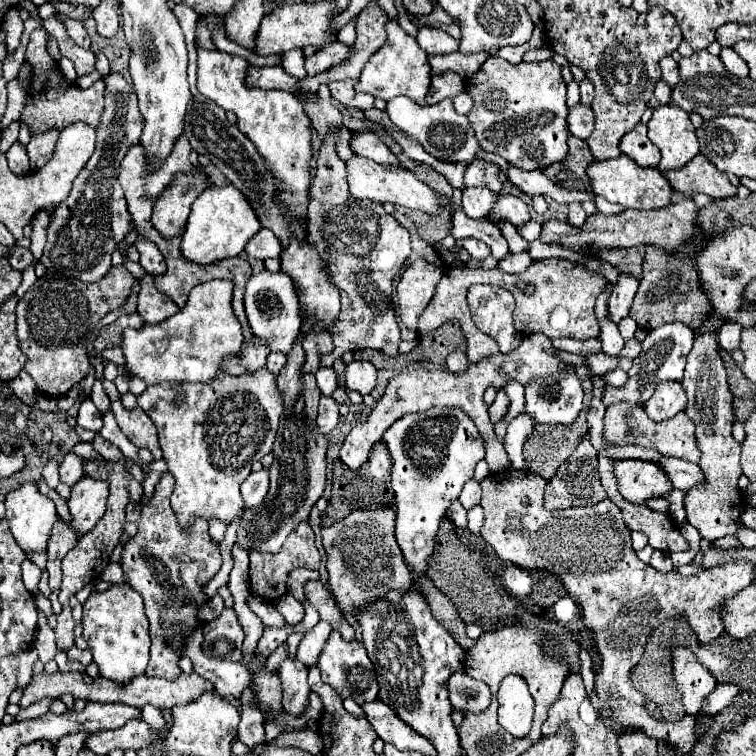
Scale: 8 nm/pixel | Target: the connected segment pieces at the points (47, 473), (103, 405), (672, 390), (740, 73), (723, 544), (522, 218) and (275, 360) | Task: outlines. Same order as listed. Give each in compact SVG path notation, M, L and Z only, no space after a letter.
M51 457L49 459L49 463L45 465L45 469L43 469L43 479L47 481L47 485L49 485L49 489L55 489L57 485L59 485L59 461L55 459L55 457Z
M95 381L95 385L93 385L93 395L91 395L91 399L93 399L93 403L97 405L97 409L99 409L101 413L107 413L107 411L109 411L111 401L109 401L109 397L105 395L103 385L101 385L99 381Z
M665 381L655 387L653 397L645 403L645 411L653 421L665 421L679 411L683 411L687 405L685 389L679 381Z
M721 49L721 61L725 63L725 69L737 77L747 77L749 75L749 67L743 59L739 59L739 55L733 49Z
M727 535L727 537L717 539L717 541L713 543L713 547L719 547L719 549L723 549L723 551L731 551L731 549L739 549L741 543L739 543L739 539L735 539L735 535Z
M499 195L499 199L495 201L491 213L485 219L495 223L495 225L499 221L509 221L515 227L523 227L529 221L527 215L529 215L529 207L519 197L515 197L515 195Z
M269 353L269 357L267 357L267 369L269 369L275 377L279 377L279 373L281 373L283 367L285 367L285 363L287 363L287 357L285 357L283 353Z

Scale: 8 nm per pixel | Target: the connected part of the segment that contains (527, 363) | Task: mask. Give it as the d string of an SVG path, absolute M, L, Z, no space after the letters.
M531 333L531 335L525 335L525 339L521 341L521 345L515 351L497 353L497 355L485 359L483 363L469 365L469 369L463 373L449 373L447 369L428 371L419 368L408 370L406 374L398 374L389 381L383 397L377 401L377 405L371 411L371 415L367 417L367 421L353 427L353 431L349 433L349 437L345 439L345 443L339 451L339 459L349 469L359 469L367 461L371 445L381 441L383 433L397 419L401 419L405 413L411 413L411 411L427 411L429 407L461 407L471 419L475 419L475 423L479 423L479 419L485 417L483 393L487 387L501 389L513 379L517 379L521 385L527 385L533 379L559 373L567 365L569 363L565 363L555 353L555 347L547 335Z

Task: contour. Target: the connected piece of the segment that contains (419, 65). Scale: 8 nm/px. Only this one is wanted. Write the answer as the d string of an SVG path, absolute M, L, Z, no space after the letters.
M389 21L387 27L387 41L383 43L383 47L371 55L371 59L365 63L359 83L361 83L361 91L367 91L379 99L393 99L397 95L407 95L413 101L423 99L429 93L431 87L431 67L427 61L427 53L419 47L419 43L409 37L397 21Z

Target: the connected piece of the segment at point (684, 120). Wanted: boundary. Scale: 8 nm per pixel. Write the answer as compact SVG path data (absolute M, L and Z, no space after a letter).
M661 105L649 121L649 139L661 151L657 169L671 171L683 167L699 153L699 141L689 115L673 105Z

